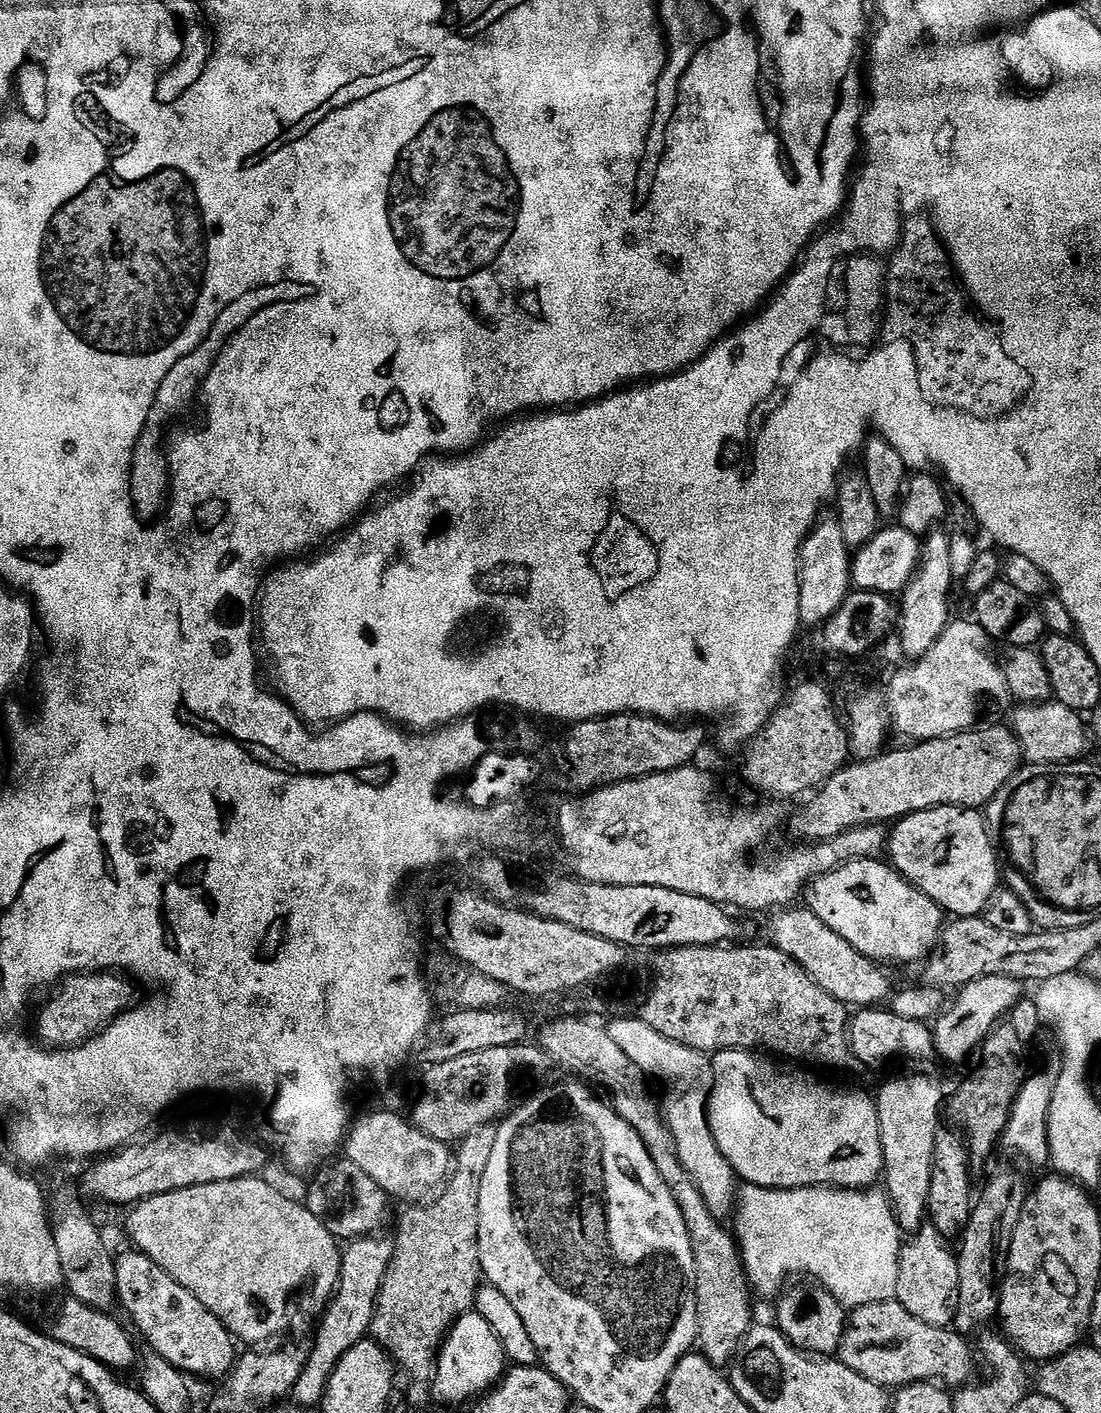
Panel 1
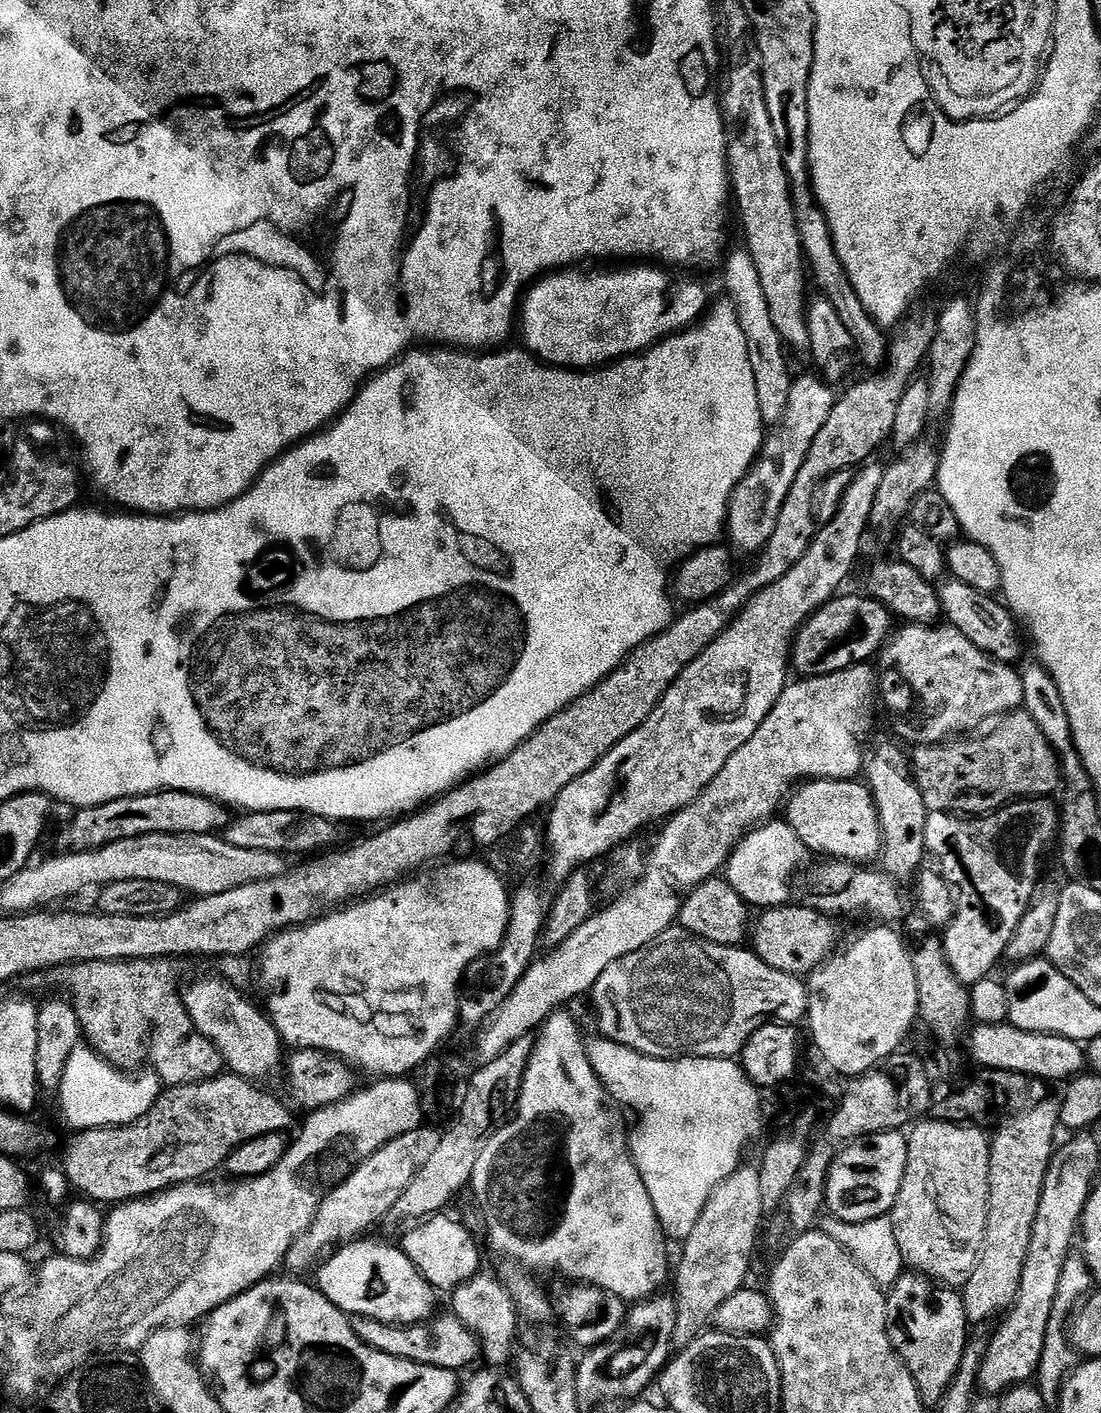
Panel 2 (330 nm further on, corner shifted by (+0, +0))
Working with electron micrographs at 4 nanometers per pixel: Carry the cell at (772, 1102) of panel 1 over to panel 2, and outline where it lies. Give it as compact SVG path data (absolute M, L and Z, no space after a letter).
M886 1132L867 1142L853 1142L841 1147L828 1171L824 1195L827 1211L835 1219L845 1220L851 1224L887 1217L895 1206L895 1199L898 1198L899 1187L902 1186L906 1170L905 1141L903 1135Z

